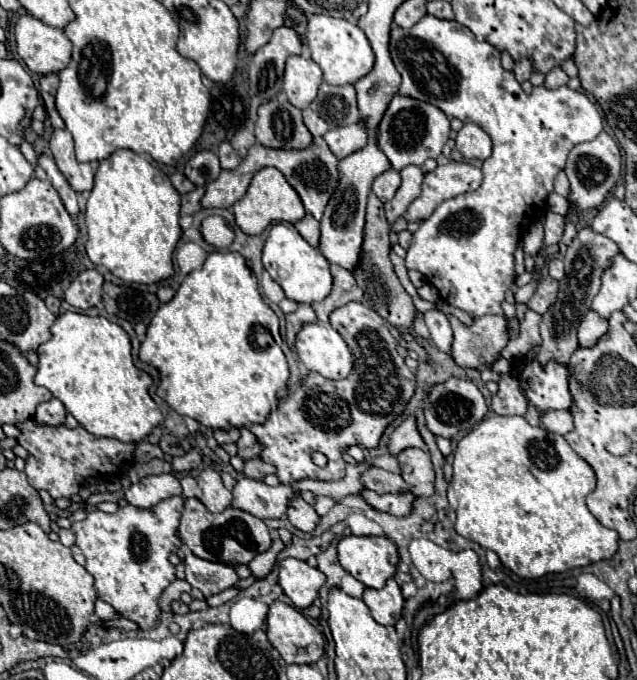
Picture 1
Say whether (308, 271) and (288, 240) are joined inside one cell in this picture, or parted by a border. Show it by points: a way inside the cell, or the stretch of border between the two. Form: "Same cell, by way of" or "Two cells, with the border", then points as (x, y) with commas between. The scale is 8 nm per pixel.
Same cell, by way of (296, 256)

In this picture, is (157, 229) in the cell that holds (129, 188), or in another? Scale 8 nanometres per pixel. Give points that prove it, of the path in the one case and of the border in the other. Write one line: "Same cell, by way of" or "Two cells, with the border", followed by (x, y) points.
Same cell, by way of (143, 209)

